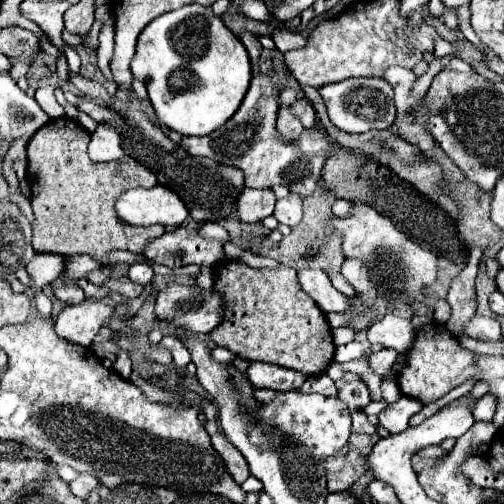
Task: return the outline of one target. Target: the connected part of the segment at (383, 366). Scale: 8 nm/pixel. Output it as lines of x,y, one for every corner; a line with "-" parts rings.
384,348
384,350
380,350
380,352
370,354
370,356
368,356
368,364
370,364
370,368
372,368
378,376
384,376
386,372
390,372
392,364
396,362
396,356
398,356
396,350

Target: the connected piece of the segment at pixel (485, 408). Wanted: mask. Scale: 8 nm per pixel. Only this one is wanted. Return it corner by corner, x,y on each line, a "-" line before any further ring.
484,394
476,408
474,408
474,420
482,420
482,422
492,422
492,416
494,416
494,410
496,410
496,398
492,394

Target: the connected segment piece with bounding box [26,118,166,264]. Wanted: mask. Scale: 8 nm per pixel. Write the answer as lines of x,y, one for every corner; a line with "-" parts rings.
58,118
44,124
28,142
28,182
32,186
32,208
34,208
34,224
32,224
32,246
36,252
54,252
62,256
72,254
88,254
96,258
100,264
106,264
108,250
130,250
142,252
144,246
152,240
162,236
166,230
164,226
156,228
134,228
124,224
114,210
116,198
130,190
130,188
152,188
156,186
156,176
152,170
142,166
138,160
124,156
122,160
114,162
92,162
88,158
86,146
90,142
90,134
76,124
72,118

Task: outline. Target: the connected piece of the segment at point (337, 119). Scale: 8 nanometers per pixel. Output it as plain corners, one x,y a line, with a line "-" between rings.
350,78
350,80
320,86
318,92
328,108
330,122
344,132
360,134
368,130
384,130
394,122
394,116
396,116
394,92
392,92
392,86
382,78
368,78
368,80

